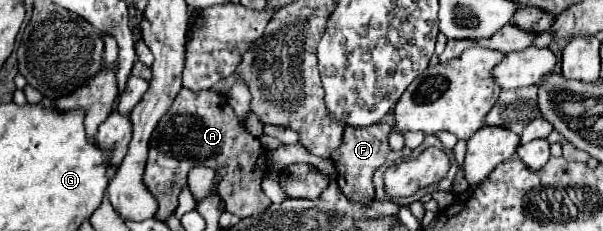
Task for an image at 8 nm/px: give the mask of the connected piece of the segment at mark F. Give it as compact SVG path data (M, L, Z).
M385 122L373 124L371 128L345 128L343 134L343 144L335 152L335 168L337 168L337 184L341 192L353 200L353 202L368 204L373 200L373 184L371 184L371 172L375 172L379 166L385 162L395 162L395 160L405 160L411 156L411 150L405 148L401 152L395 152L389 148L387 138L391 134L391 126Z

